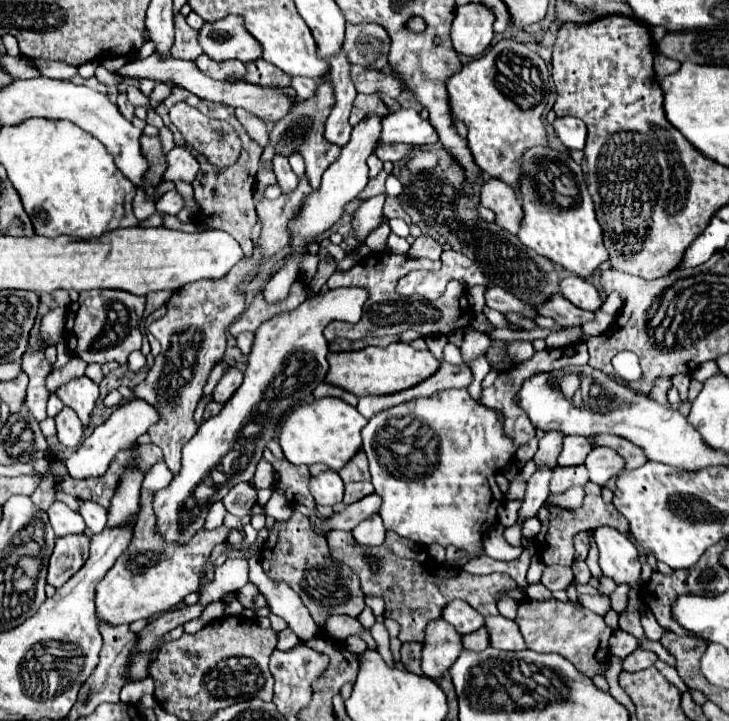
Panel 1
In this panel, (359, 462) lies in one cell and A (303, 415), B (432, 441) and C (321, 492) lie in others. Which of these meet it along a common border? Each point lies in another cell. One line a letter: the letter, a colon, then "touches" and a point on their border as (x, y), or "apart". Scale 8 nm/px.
A: touches (348, 460)
B: touches (367, 462)
C: touches (341, 478)

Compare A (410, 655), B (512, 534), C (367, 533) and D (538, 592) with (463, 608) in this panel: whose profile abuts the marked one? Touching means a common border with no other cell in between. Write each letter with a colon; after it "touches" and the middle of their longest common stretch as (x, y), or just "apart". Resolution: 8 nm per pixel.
A: apart
B: apart
C: apart
D: apart

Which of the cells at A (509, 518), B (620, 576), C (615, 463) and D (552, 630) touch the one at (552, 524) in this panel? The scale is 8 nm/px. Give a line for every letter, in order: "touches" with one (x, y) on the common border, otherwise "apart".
A: apart
B: touches (610, 527)
C: touches (595, 483)
D: apart

